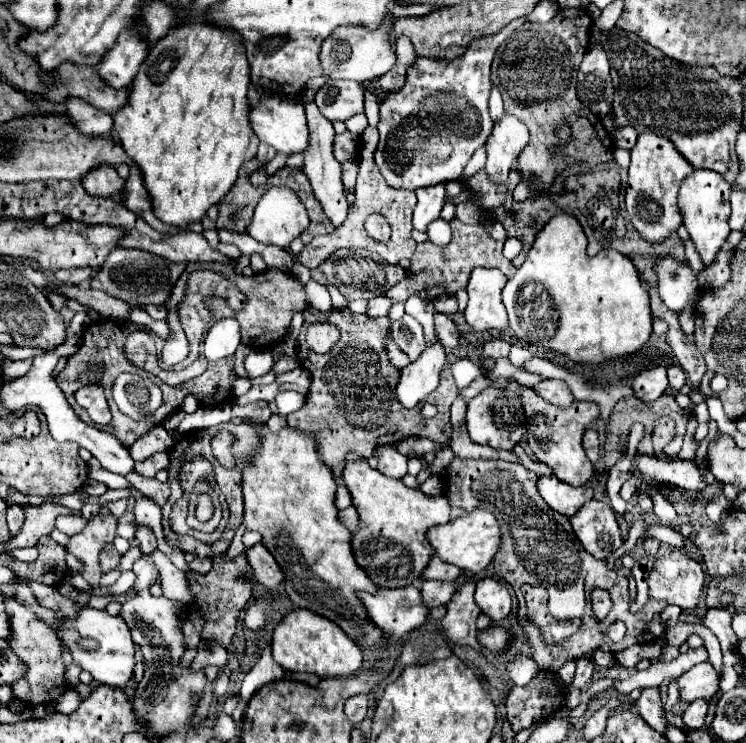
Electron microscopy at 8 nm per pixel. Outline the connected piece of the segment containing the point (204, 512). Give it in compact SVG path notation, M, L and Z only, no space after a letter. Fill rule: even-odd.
M203 492L203 494L199 494L199 498L197 498L197 510L195 510L195 516L197 516L197 520L199 522L207 522L207 520L211 520L211 516L213 516L213 502L211 502L211 496L207 494L207 492Z

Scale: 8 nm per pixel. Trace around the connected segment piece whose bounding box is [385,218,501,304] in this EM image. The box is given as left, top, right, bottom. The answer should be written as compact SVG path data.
M457 218L451 220L451 230L453 238L447 246L435 246L433 242L419 244L413 262L409 266L411 276L403 278L399 284L389 288L385 296L395 304L395 302L405 302L409 296L419 296L425 300L435 300L437 292L453 296L457 290L465 290L471 270L475 266L495 266L495 254L501 254L501 248L491 236L485 232L483 224L463 224Z

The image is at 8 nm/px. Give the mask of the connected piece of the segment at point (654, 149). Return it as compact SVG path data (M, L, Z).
M643 132L637 138L637 144L631 148L631 166L629 182L625 194L625 208L631 218L631 224L645 236L645 240L663 240L669 232L675 232L681 224L681 210L677 206L677 192L681 182L695 168L681 156L681 152L671 144L669 138Z

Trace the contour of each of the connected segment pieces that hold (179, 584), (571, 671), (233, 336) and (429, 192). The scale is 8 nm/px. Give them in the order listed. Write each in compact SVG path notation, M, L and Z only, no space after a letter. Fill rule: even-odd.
M153 550L149 554L149 558L155 562L157 570L159 570L159 578L161 578L161 588L163 588L163 596L179 602L179 604L187 604L189 600L193 600L193 594L187 586L187 576L185 572L181 572L179 568L175 568L171 564L171 560L161 552L161 550Z
M569 660L561 666L561 670L557 672L557 678L563 682L563 684L571 684L573 682L573 676L575 676L575 662Z
M231 318L217 320L205 336L205 342L203 342L205 356L209 360L219 360L219 358L225 358L225 356L233 356L235 350L237 350L239 340L241 340L239 324L235 320L231 320Z
M435 184L429 188L417 188L417 208L413 214L413 228L425 232L427 224L439 218L445 204L445 184Z

